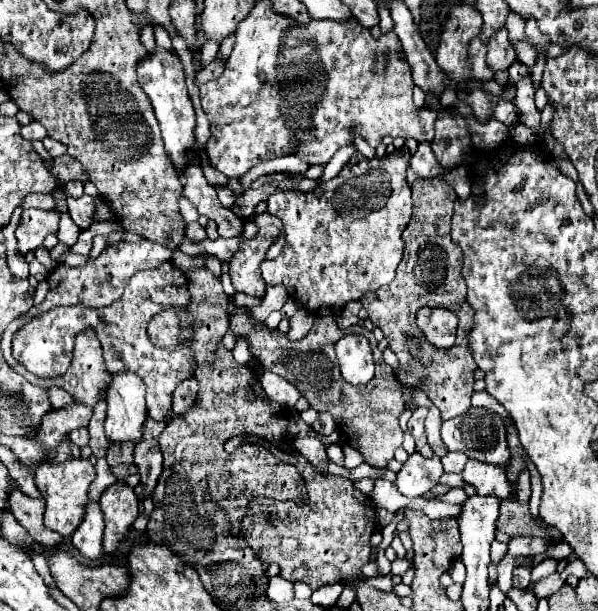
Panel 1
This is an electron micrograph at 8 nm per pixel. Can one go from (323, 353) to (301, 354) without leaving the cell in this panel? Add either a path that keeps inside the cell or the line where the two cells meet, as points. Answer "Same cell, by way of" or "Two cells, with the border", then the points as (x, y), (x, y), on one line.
Same cell, by way of (312, 360)

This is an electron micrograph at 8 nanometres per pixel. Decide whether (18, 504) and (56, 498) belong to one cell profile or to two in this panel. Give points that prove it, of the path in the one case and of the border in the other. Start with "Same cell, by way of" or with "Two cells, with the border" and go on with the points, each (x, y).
Two cells, with the border (40, 495), (42, 495), (46, 503), (44, 513), (44, 523), (46, 524), (46, 527), (49, 530), (58, 532), (61, 536), (64, 536), (65, 538)

